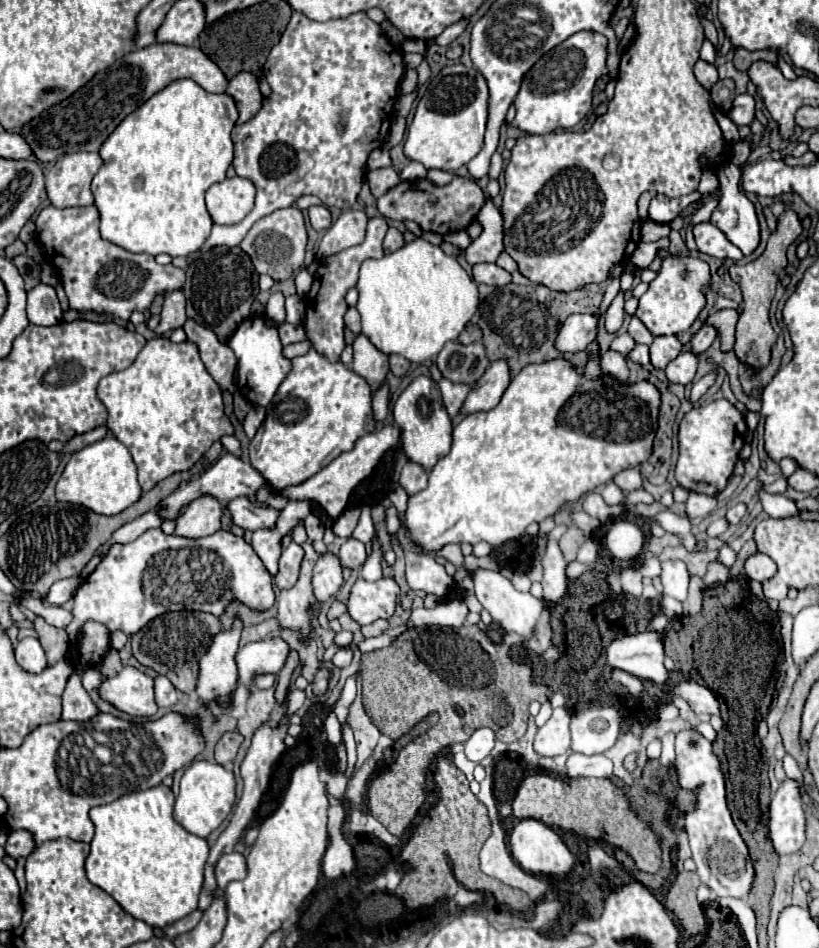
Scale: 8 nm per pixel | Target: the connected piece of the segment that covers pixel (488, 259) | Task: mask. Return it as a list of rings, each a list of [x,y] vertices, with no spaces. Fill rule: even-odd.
[[[488,199],[478,213],[478,221],[484,231],[478,239],[474,239],[466,249],[466,261],[470,265],[478,263],[494,263],[502,253],[502,217],[494,203]]]

